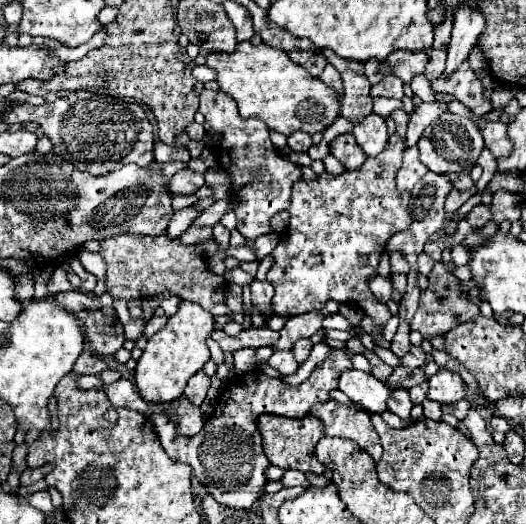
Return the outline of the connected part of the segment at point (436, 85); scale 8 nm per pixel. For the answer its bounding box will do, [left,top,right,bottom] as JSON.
[431,60,493,116]

